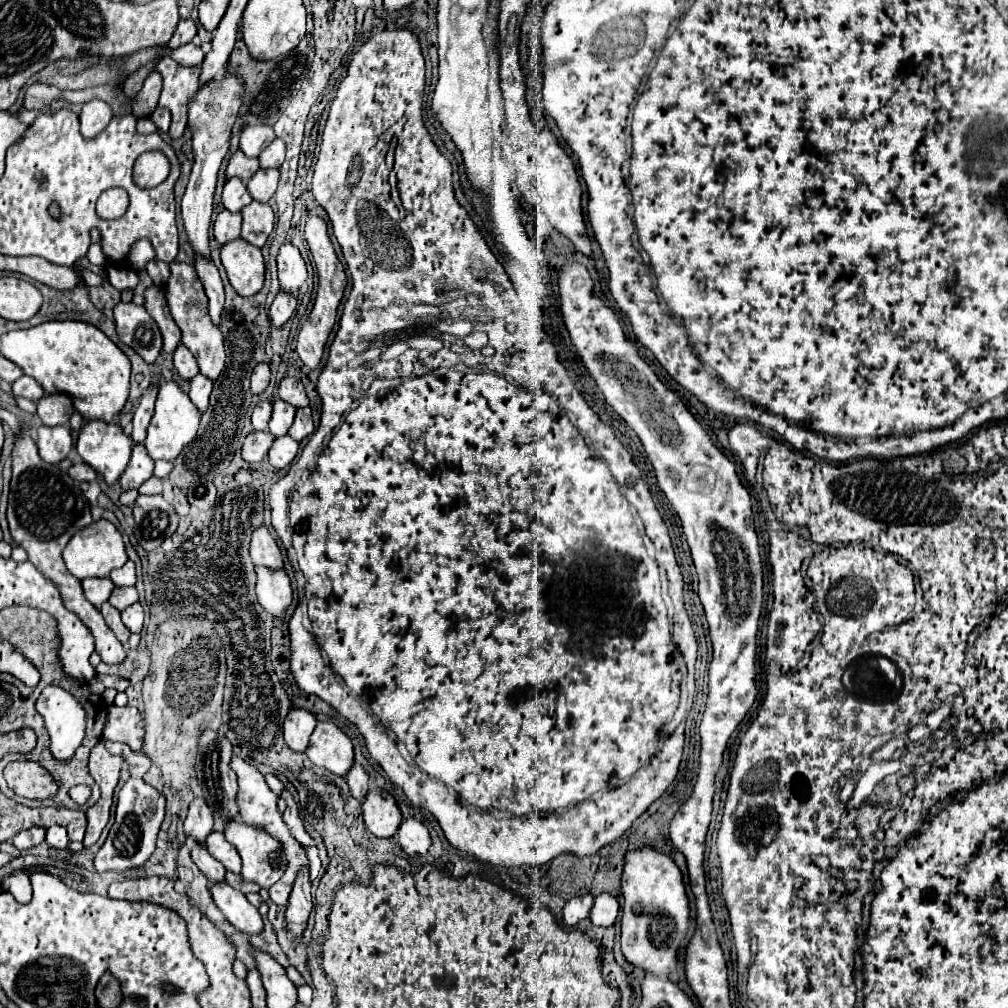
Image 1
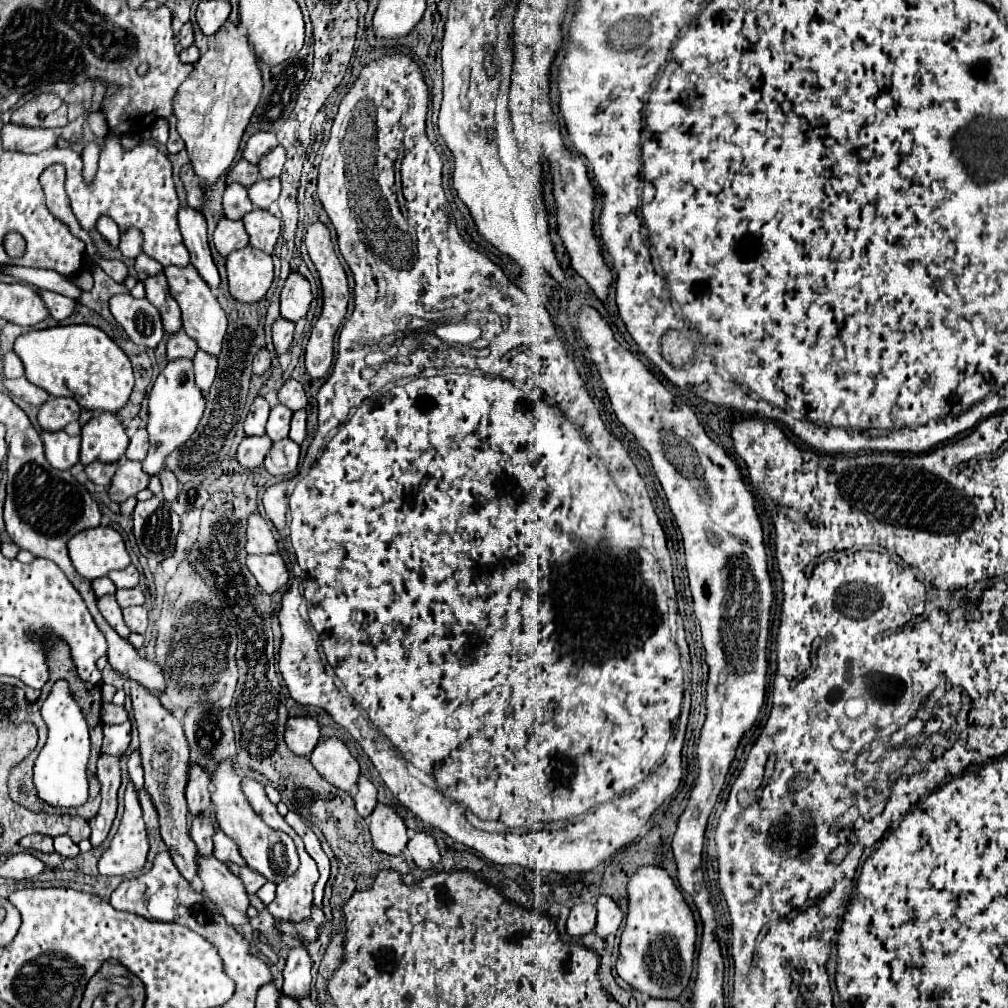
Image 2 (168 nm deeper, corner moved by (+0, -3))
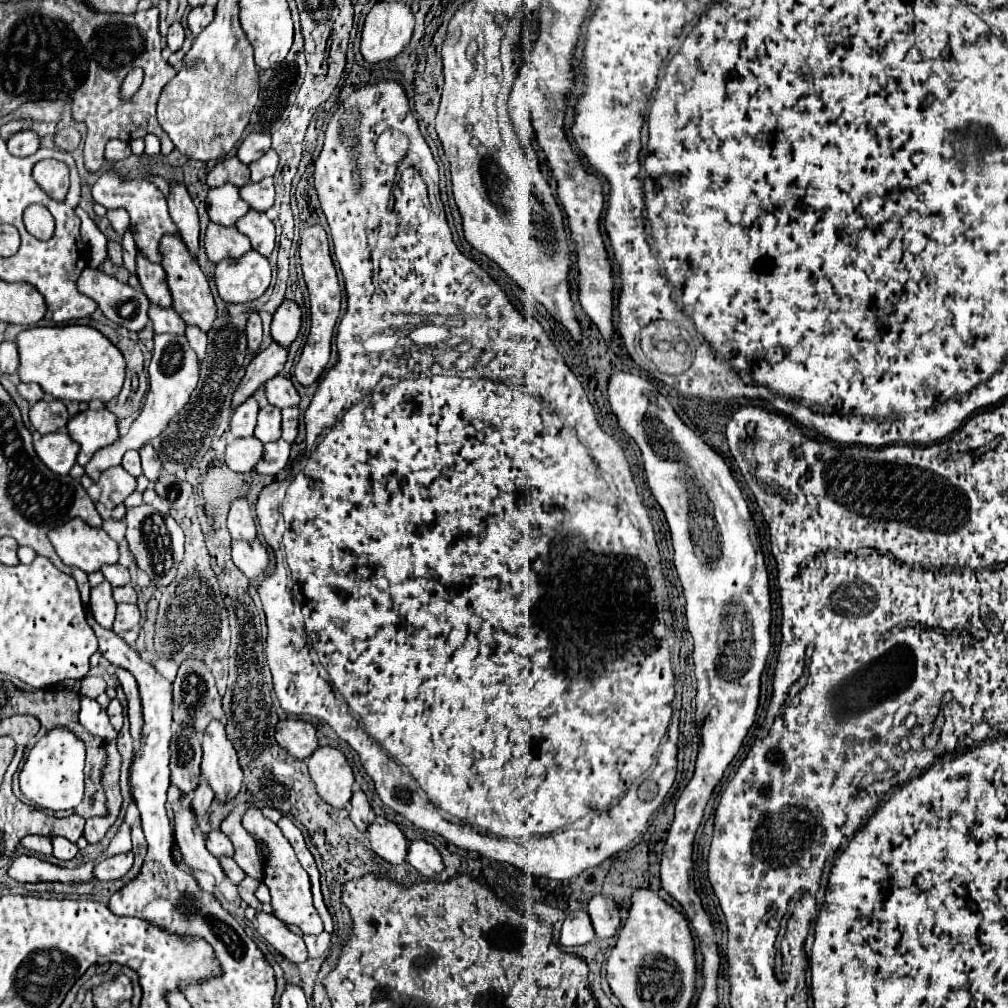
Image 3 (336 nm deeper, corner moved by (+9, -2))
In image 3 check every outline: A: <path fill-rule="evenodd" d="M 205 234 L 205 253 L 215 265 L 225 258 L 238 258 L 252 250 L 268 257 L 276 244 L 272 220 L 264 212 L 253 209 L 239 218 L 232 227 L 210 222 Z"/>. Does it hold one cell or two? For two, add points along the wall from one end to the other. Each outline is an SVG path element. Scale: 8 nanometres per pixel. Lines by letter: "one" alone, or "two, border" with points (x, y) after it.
A: two, border (235, 225), (249, 239), (253, 249)

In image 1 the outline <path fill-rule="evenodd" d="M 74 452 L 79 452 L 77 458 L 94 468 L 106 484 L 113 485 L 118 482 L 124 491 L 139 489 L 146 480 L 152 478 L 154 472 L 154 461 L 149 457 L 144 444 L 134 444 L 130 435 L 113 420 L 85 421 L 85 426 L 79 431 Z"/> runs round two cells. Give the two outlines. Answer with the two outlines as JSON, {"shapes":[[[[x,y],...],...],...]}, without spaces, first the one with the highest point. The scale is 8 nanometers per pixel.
{"shapes":[[[[102,419],[85,421],[75,444],[79,460],[89,464],[106,484],[118,482],[131,459],[133,439],[121,425]]],[[[134,444],[129,464],[121,474],[118,483],[124,491],[139,489],[146,480],[152,478],[153,472],[154,461],[149,457],[144,444]]]]}

